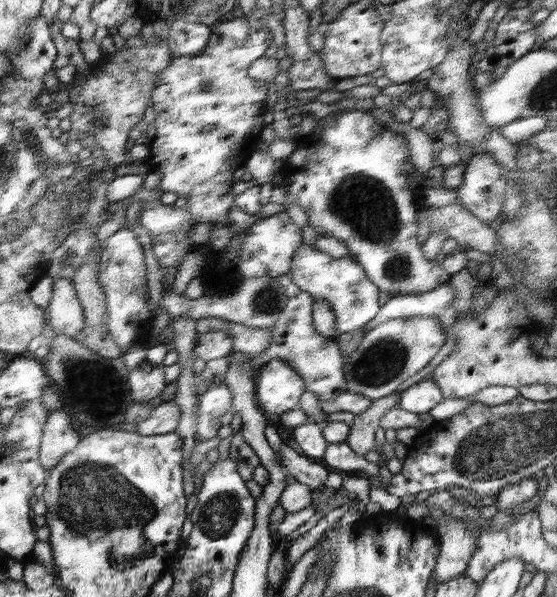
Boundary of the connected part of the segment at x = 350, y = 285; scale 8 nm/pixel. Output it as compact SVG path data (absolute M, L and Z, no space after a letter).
M303 243L293 256L290 275L297 287L313 296L315 302L329 305L337 321L339 335L363 328L377 317L381 309L376 285L366 277L364 267L354 257L337 259L331 253Z

